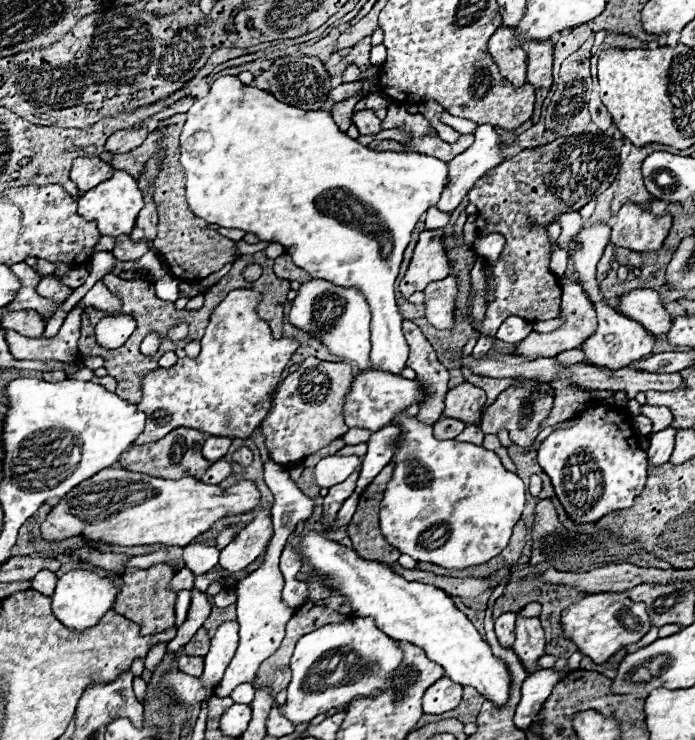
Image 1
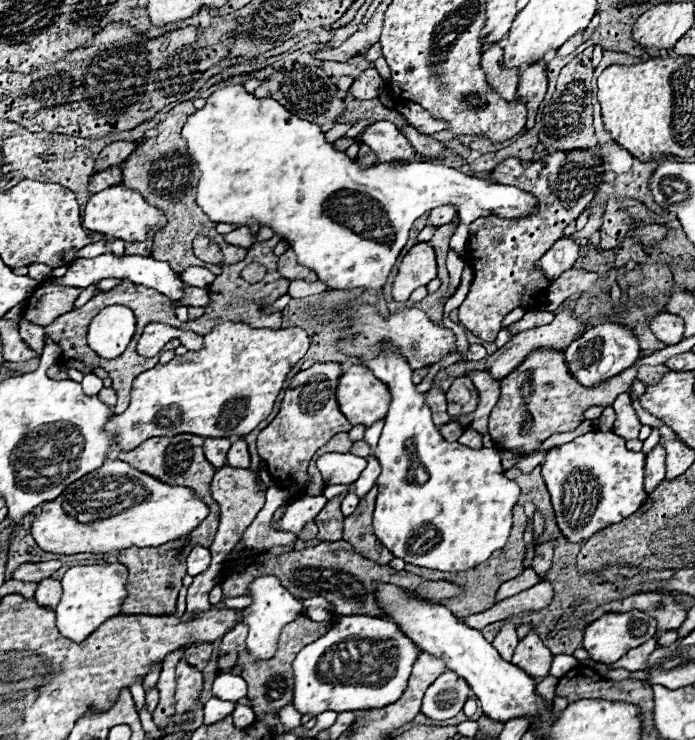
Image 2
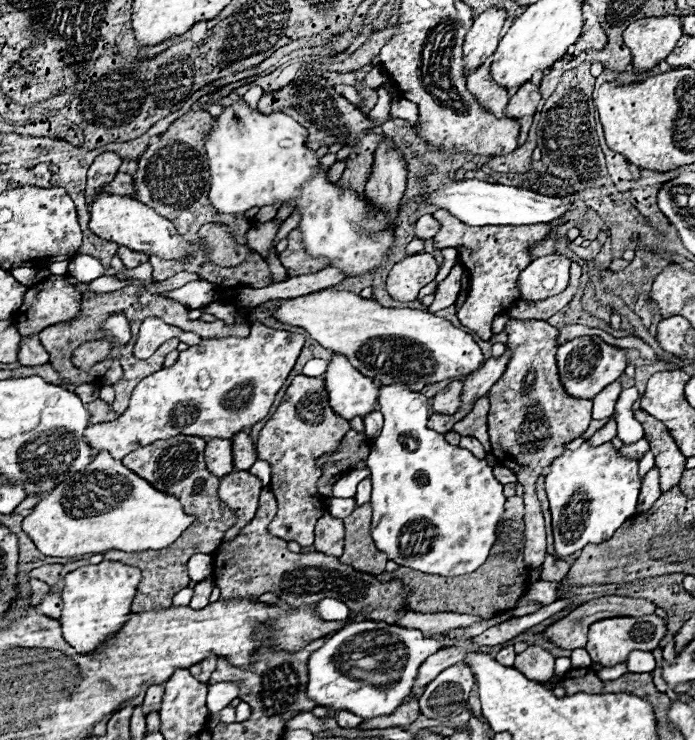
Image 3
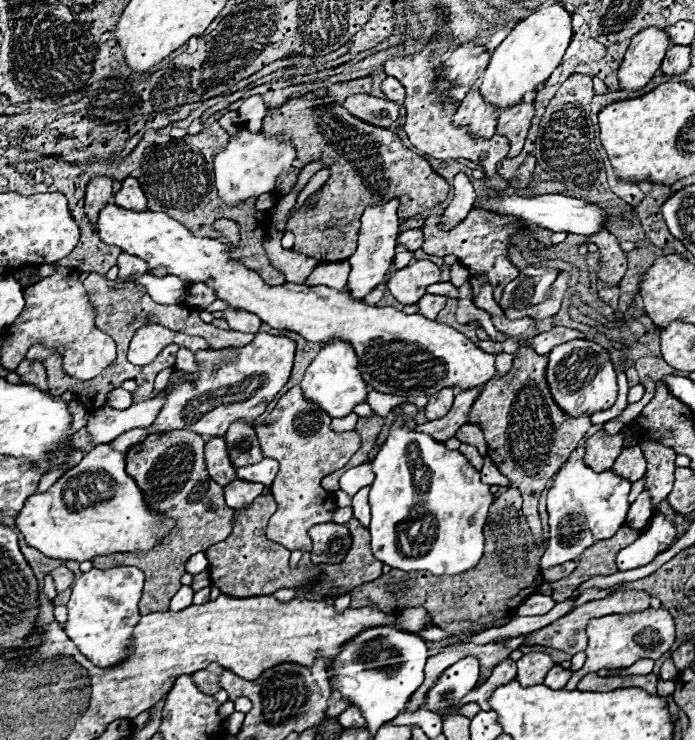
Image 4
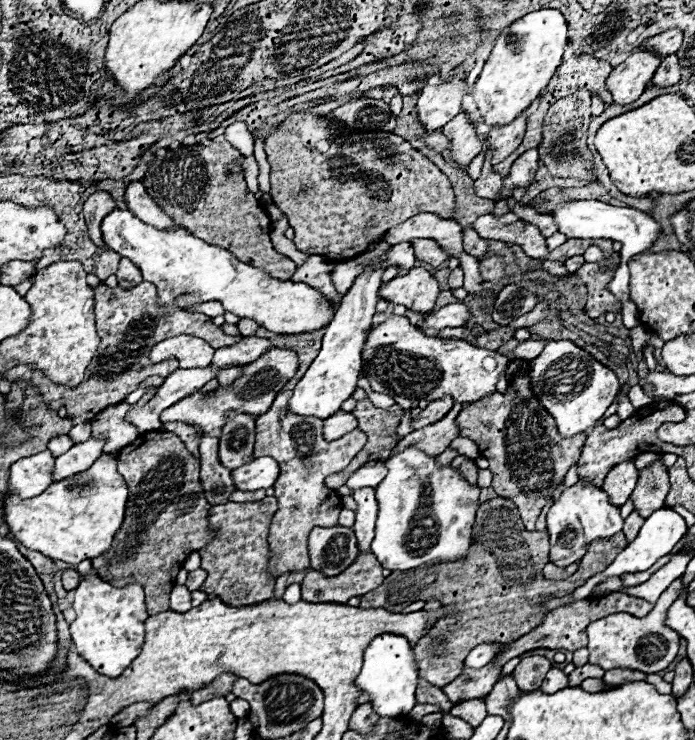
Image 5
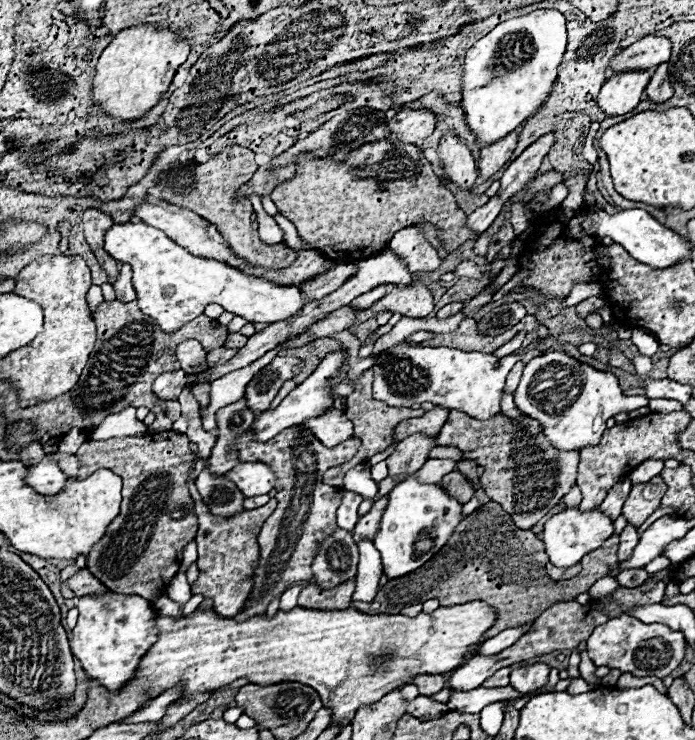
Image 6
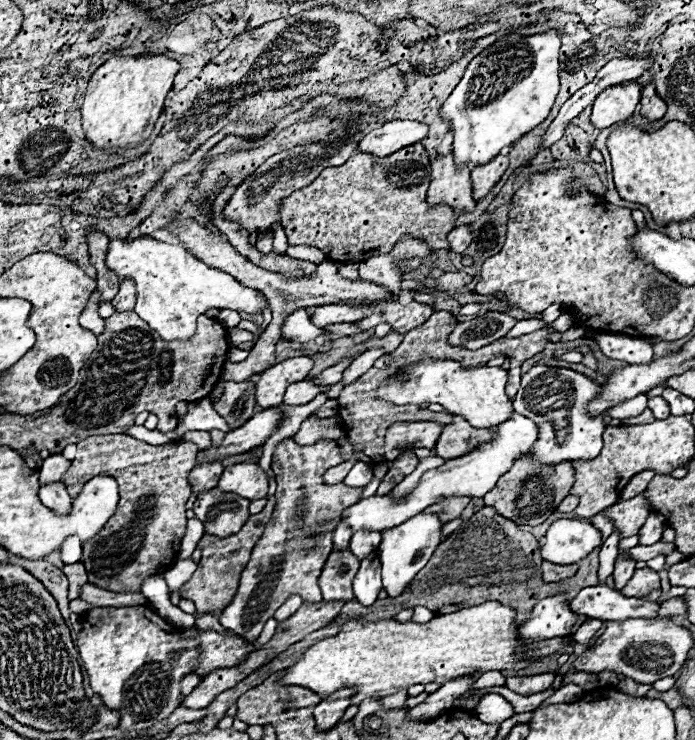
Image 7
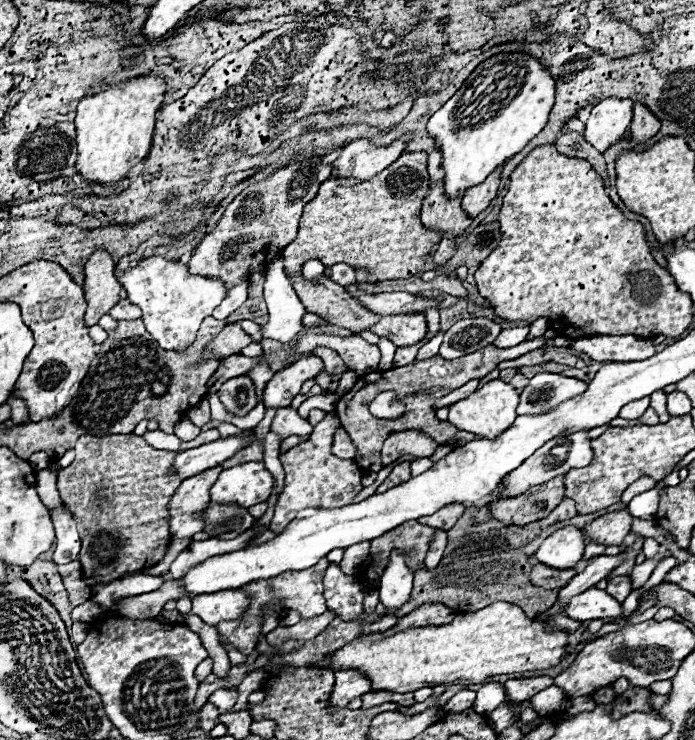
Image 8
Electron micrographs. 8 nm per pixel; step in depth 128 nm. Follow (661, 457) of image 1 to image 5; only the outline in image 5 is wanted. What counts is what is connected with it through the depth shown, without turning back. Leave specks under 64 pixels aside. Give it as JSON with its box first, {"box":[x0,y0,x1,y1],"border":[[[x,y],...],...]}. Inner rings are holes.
{"box":[622,512,644,542],"border":[[[632,512],[632,514],[626,518],[622,532],[624,532],[624,536],[626,536],[628,542],[632,542],[632,540],[636,538],[636,532],[640,530],[640,524],[644,524],[644,518],[638,516],[638,512]]]}

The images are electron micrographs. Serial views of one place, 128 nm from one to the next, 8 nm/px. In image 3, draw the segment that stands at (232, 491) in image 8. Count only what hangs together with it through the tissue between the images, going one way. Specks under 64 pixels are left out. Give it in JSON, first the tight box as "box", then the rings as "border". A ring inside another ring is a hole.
{"box":[248,460,270,486],"border":[[[258,460],[248,472],[252,472],[256,478],[260,478],[260,482],[264,484],[264,486],[268,486],[270,484],[270,464],[268,462],[264,462],[264,460]]]}

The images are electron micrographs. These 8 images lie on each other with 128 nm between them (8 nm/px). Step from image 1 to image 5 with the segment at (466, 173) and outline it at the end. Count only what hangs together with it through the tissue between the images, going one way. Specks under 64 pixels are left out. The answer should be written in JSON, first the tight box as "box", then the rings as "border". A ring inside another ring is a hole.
{"box":[372,242,414,272],"border":[[[400,242],[400,244],[394,244],[390,246],[390,250],[384,254],[384,256],[378,256],[376,260],[372,260],[372,268],[378,268],[382,266],[384,270],[390,268],[390,266],[396,266],[398,270],[404,270],[408,272],[412,266],[414,266],[414,250],[408,242]]]}

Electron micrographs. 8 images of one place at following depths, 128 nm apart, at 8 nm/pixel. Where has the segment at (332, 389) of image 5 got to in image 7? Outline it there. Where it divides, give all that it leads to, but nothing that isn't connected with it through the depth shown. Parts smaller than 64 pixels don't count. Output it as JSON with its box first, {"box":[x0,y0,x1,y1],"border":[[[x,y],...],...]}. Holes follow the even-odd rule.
{"box":[196,408,280,464],"border":[[[274,408],[256,412],[240,428],[234,428],[234,430],[226,432],[226,436],[220,444],[212,444],[212,448],[200,450],[198,458],[196,458],[198,464],[216,462],[216,460],[222,460],[224,456],[234,456],[234,454],[240,454],[240,452],[248,452],[248,450],[264,444],[268,440],[268,436],[272,434],[272,430],[278,426],[278,420],[280,420],[280,412],[276,412]]]}

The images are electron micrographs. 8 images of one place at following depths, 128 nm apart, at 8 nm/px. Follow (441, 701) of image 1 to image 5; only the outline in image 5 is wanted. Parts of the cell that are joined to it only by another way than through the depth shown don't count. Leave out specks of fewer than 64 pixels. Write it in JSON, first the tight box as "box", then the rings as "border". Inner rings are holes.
{"box":[464,642,498,670],"border":[[[482,642],[482,644],[478,644],[478,646],[468,654],[468,658],[466,658],[466,662],[464,662],[464,670],[468,670],[468,668],[482,668],[482,666],[486,666],[496,654],[498,654],[498,646],[496,646],[494,642]]]}

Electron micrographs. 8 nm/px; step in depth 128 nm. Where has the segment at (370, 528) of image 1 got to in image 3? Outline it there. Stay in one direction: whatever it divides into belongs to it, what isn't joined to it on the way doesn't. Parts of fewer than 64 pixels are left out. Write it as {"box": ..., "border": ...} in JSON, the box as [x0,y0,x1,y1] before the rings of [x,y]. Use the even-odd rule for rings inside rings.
{"box":[338,504,388,576],"border":[[[364,504],[344,518],[346,550],[338,560],[360,572],[378,576],[384,572],[388,558],[374,546],[370,538],[370,516],[372,516],[370,504]]]}

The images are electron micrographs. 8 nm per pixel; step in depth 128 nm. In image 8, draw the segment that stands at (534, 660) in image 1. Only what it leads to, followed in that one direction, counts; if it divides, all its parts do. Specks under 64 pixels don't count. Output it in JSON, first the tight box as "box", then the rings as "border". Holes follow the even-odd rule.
{"box":[504,676,552,702],"border":[[[536,676],[536,678],[514,678],[504,684],[506,694],[512,702],[526,702],[540,690],[552,686],[550,676]]]}

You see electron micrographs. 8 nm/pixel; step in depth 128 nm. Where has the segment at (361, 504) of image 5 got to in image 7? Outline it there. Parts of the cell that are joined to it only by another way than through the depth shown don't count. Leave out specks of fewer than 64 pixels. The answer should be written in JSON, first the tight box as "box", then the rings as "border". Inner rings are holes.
{"box":[344,462,382,606],"border":[[[356,462],[354,468],[348,472],[348,476],[344,478],[346,486],[366,486],[372,480],[372,466],[366,462]],[[374,552],[370,558],[360,562],[360,570],[354,578],[354,594],[362,606],[372,606],[382,590],[380,582],[380,560]]]}

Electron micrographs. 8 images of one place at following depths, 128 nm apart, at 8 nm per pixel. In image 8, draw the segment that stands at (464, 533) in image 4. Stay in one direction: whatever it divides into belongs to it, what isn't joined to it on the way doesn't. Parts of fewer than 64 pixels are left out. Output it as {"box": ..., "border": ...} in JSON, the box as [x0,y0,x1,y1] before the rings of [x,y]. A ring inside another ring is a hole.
{"box":[380,550,414,610],"border":[[[394,550],[390,556],[390,564],[380,580],[380,602],[384,604],[386,610],[398,610],[402,604],[410,600],[412,580],[414,574],[406,566],[404,554]]]}

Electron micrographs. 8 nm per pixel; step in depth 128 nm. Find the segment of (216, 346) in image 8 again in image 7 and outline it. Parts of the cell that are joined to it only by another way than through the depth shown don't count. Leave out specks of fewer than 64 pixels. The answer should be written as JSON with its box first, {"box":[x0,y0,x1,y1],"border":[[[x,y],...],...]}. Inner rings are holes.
{"box":[228,328,254,348],"border":[[[230,328],[230,330],[228,330],[228,346],[230,346],[230,348],[236,348],[238,344],[248,342],[248,340],[254,340],[254,334],[252,334],[252,332],[240,330],[240,328]]]}

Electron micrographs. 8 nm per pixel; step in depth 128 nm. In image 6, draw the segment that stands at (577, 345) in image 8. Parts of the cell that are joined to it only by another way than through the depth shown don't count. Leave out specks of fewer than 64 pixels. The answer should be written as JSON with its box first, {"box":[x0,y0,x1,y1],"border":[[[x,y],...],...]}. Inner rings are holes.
{"box":[630,354,652,378],"border":[[[634,354],[632,358],[630,358],[630,362],[634,364],[634,368],[636,368],[636,374],[638,376],[642,376],[642,378],[646,378],[648,374],[650,374],[650,366],[652,366],[652,362],[650,362],[650,358],[648,356],[644,356],[644,354]]]}

